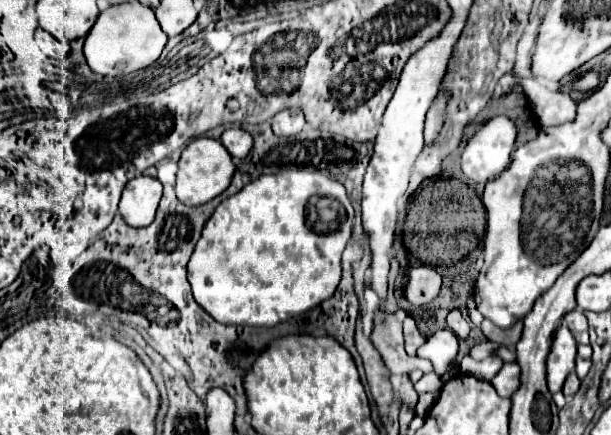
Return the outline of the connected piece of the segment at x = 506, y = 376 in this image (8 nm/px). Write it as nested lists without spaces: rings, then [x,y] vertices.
[[[516,362],[505,363],[499,374],[491,380],[501,398],[511,398],[520,385],[521,370]]]

